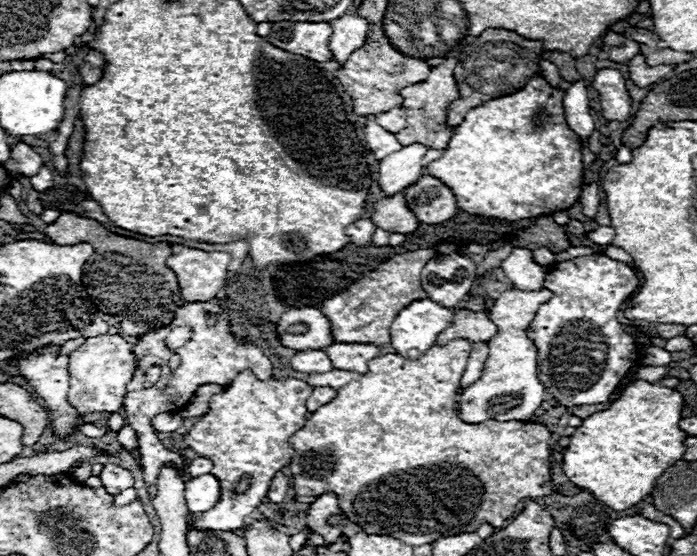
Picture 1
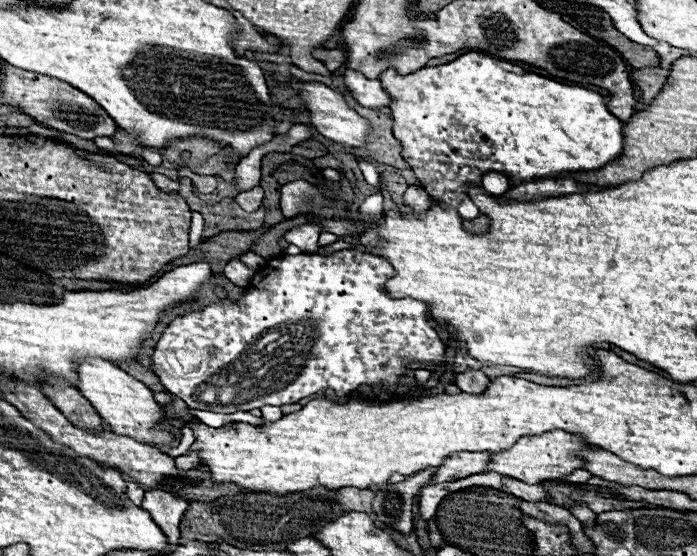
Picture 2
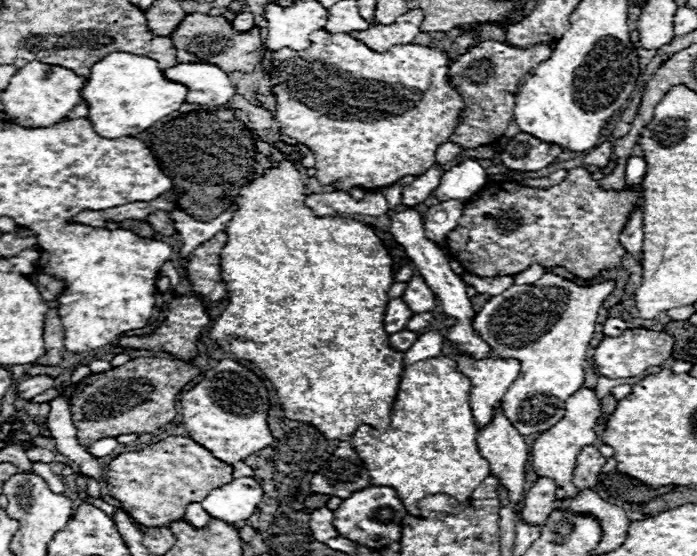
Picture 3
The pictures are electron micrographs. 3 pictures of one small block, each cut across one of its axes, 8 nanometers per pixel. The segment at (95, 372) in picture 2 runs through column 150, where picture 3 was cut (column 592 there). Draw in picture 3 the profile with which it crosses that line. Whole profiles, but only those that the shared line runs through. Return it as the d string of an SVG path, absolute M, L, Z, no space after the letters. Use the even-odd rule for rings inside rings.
M580 388L580 392L576 392L568 398L564 418L560 422L556 422L552 428L548 428L548 432L542 432L532 446L534 472L540 478L546 476L546 478L552 478L556 482L556 498L558 500L578 494L578 488L572 484L576 458L584 446L594 444L594 440L596 440L594 426L596 426L596 420L600 418L600 414L602 414L600 400L594 396L594 392L588 388Z

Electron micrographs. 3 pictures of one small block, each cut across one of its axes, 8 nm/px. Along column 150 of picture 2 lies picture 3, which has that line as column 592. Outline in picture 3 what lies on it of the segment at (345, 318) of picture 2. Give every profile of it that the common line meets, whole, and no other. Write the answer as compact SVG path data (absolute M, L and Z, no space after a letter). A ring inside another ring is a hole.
M628 328L620 336L604 336L600 344L594 348L594 372L604 378L632 378L642 374L650 366L660 366L664 360L670 358L674 346L674 338L666 332L640 328Z

